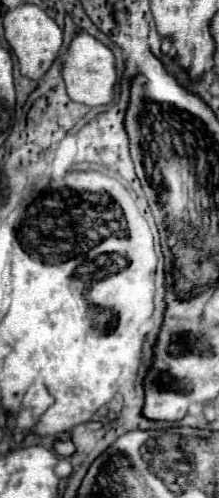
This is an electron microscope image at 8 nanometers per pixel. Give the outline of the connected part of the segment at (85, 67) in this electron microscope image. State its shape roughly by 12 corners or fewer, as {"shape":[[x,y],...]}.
{"shape":[[82,30],[62,78],[74,102],[108,104],[114,56]]}

